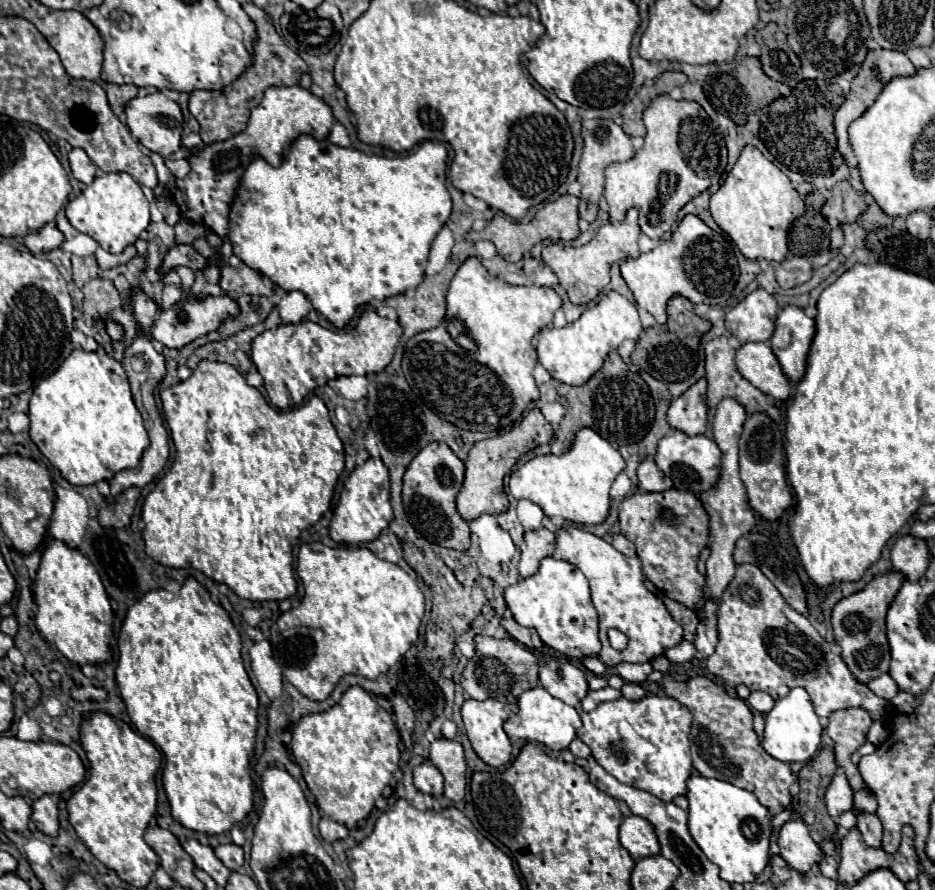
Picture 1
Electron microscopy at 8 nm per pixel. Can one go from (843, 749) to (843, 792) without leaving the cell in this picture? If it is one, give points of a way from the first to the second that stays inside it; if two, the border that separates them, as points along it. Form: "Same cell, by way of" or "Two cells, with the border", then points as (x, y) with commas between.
Two cells, with the border (837, 767), (844, 770), (852, 790), (855, 791)

